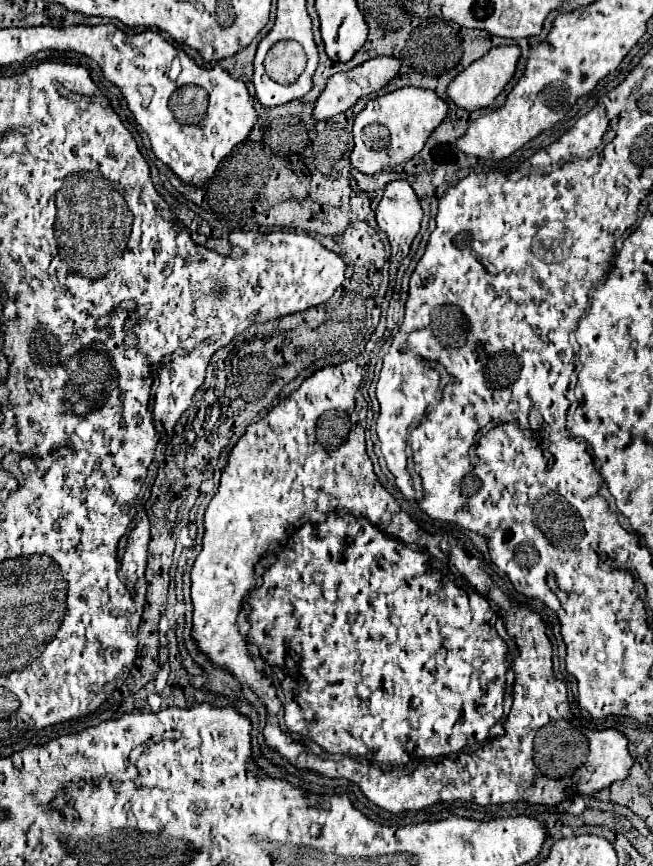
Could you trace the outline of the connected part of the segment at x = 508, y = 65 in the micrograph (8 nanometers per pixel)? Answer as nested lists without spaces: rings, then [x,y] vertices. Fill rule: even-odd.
[[[519,46],[491,48],[483,58],[479,58],[477,62],[467,66],[467,70],[463,70],[457,78],[453,78],[453,82],[447,86],[447,96],[463,110],[479,110],[489,106],[497,98],[497,94],[505,88],[505,84],[511,80],[519,54],[521,54]]]

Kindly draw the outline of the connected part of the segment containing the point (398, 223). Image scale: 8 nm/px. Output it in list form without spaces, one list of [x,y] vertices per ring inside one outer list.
[[[405,180],[387,184],[375,210],[379,230],[389,238],[391,256],[407,256],[413,238],[419,232],[423,210],[413,188]]]

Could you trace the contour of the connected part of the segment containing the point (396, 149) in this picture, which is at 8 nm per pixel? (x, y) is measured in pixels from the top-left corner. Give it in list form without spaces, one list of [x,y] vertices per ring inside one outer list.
[[[415,86],[399,88],[395,92],[369,100],[367,106],[355,116],[355,148],[351,152],[351,164],[363,174],[377,174],[385,168],[393,168],[401,162],[411,160],[423,150],[427,138],[441,124],[445,114],[447,104],[433,90]]]

